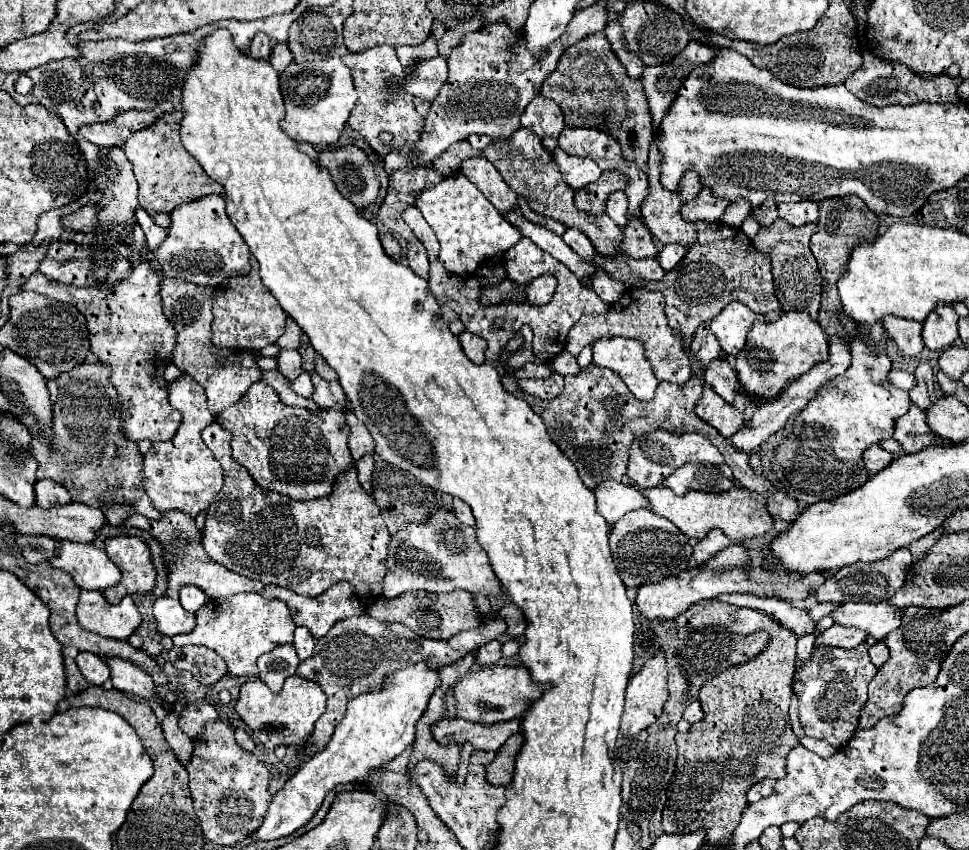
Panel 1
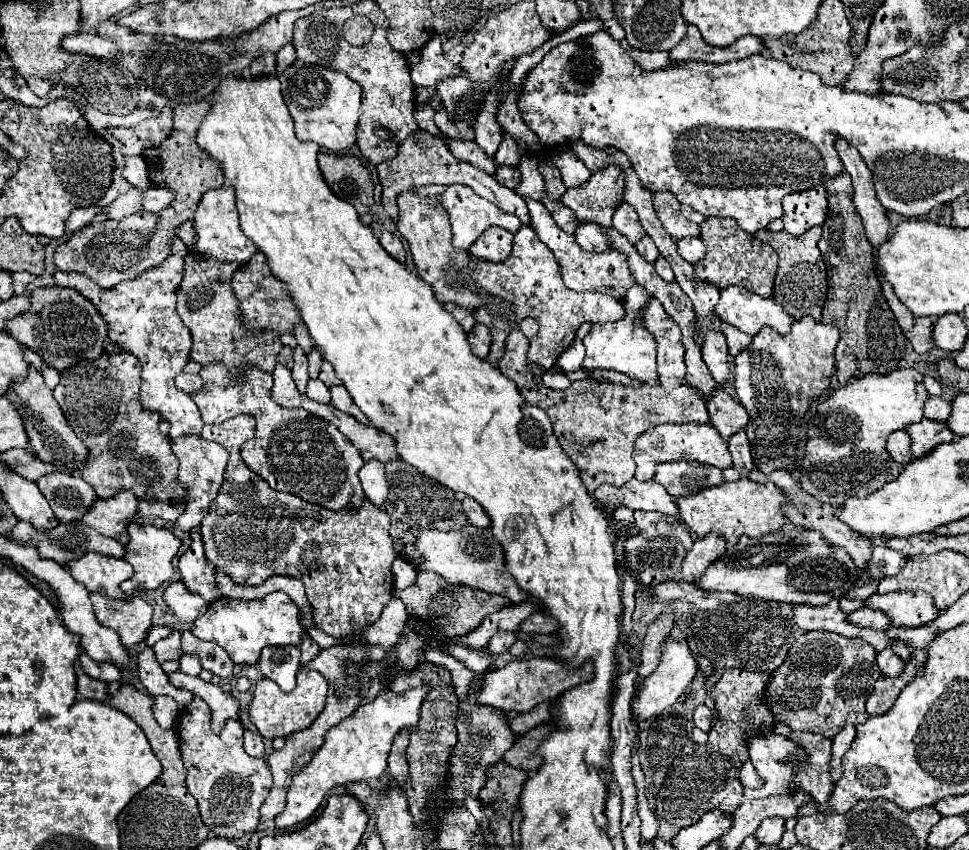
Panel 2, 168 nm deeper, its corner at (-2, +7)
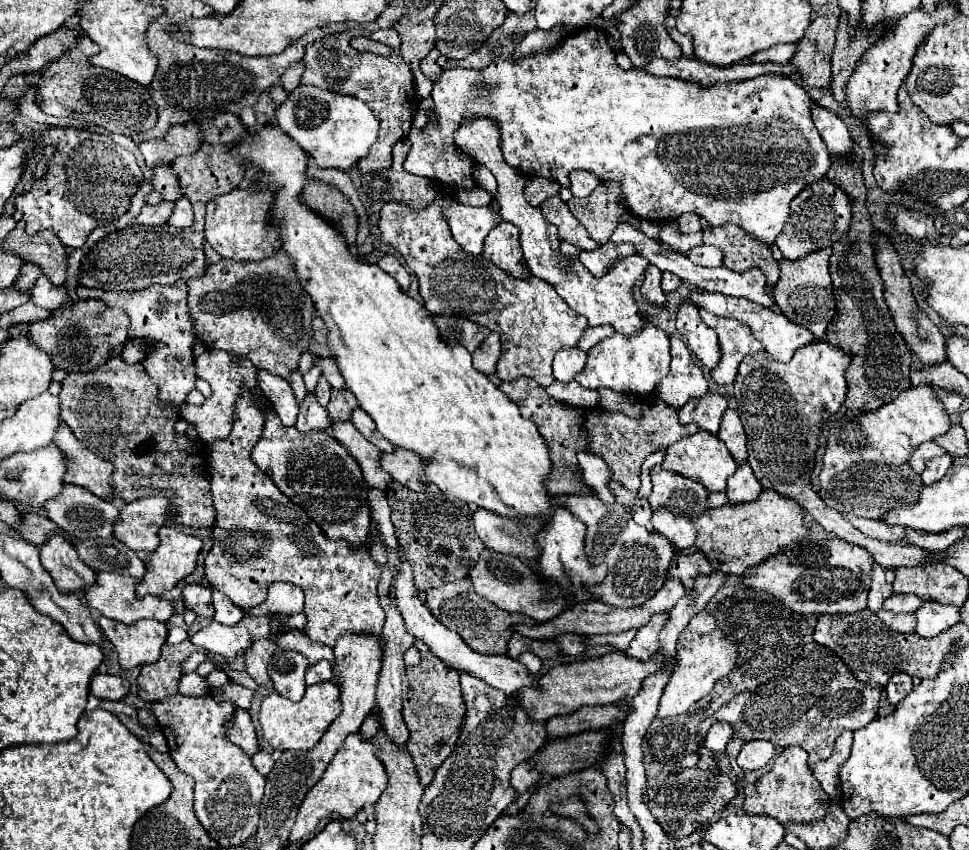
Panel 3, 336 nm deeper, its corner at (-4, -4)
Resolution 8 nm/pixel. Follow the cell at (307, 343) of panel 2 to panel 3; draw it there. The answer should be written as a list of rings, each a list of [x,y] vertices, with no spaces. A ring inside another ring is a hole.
[[[315,356],[315,362],[313,362],[313,364],[321,368],[323,376],[327,378],[327,382],[329,382],[333,388],[345,388],[345,382],[343,382],[343,378],[341,378],[341,374],[339,374],[339,368],[337,368],[337,364],[335,364],[333,358]]]

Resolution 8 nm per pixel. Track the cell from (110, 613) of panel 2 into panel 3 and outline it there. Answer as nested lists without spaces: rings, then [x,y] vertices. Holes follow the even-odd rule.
[[[101,616],[99,628],[105,638],[115,646],[119,664],[123,668],[135,668],[141,664],[157,662],[161,646],[167,638],[165,624],[157,620],[139,620],[139,624],[119,624],[111,618]]]

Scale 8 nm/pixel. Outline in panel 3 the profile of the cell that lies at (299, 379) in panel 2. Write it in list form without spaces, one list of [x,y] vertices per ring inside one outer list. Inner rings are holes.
[[[307,392],[301,406],[299,406],[299,416],[297,416],[297,430],[299,432],[307,432],[307,430],[325,430],[329,428],[329,416],[327,410],[323,406],[319,406],[319,402],[315,400],[313,392]]]

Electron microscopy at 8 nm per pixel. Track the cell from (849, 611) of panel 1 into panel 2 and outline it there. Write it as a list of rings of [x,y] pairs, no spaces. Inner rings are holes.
[[[895,591],[895,593],[887,593],[887,595],[877,593],[877,595],[867,599],[867,607],[881,609],[881,611],[889,613],[895,627],[921,627],[921,625],[927,625],[941,611],[941,609],[935,607],[933,597],[929,593],[925,593],[925,591]]]

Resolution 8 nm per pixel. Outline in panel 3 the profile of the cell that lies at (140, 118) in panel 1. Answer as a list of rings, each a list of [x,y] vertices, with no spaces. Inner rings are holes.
[[[187,122],[187,124],[171,126],[165,138],[147,140],[139,144],[139,150],[145,158],[147,168],[157,168],[169,164],[173,158],[181,154],[193,154],[199,148],[199,144],[201,144],[201,136],[197,124]]]

